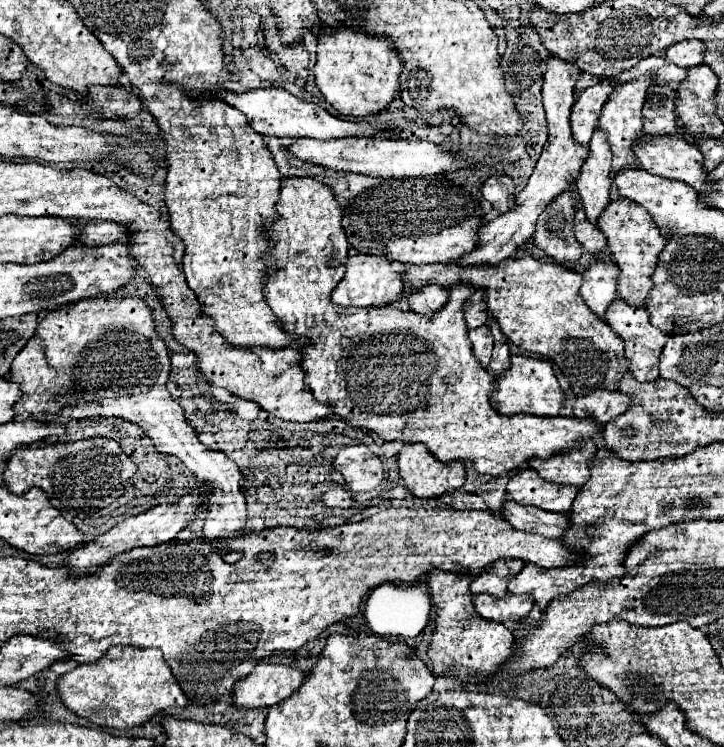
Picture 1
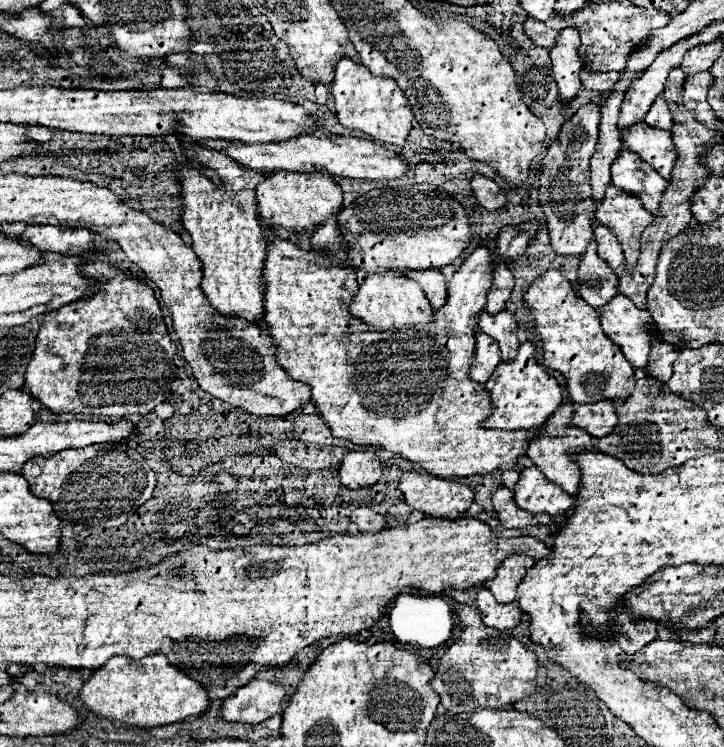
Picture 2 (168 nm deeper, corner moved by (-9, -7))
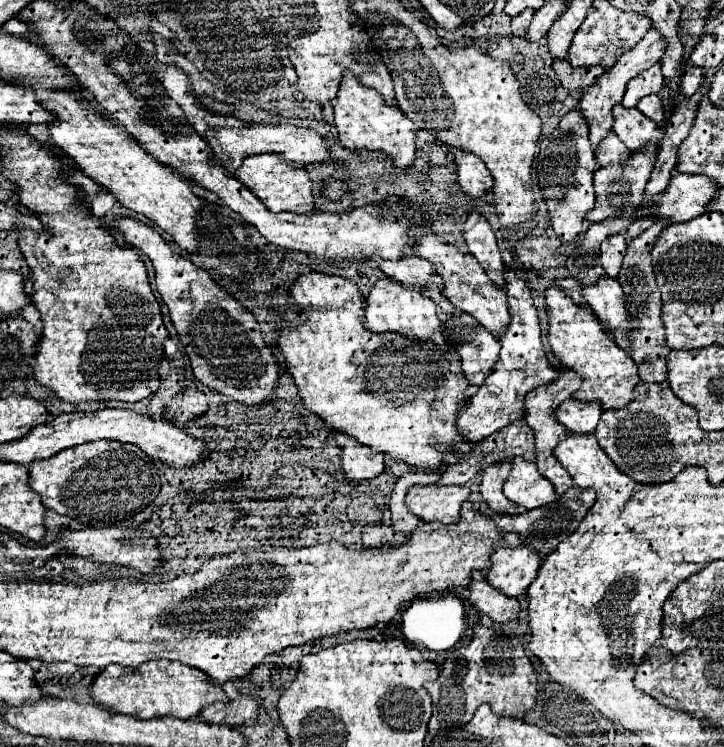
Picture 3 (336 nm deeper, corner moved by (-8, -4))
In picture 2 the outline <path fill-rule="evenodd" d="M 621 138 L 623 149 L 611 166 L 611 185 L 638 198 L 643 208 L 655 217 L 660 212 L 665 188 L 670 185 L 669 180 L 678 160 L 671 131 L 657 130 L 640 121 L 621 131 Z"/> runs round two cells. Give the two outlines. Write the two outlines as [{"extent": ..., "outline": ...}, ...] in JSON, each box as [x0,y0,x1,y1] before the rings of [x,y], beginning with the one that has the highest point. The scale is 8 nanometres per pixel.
[{"extent":[621,121,678,180],"outline":[[[645,121],[621,131],[623,149],[634,152],[665,180],[670,180],[678,160],[671,131],[654,129]]]},{"extent":[611,149,670,217],"outline":[[[621,149],[611,166],[611,185],[636,197],[653,217],[660,212],[665,188],[670,182],[634,152]]]}]

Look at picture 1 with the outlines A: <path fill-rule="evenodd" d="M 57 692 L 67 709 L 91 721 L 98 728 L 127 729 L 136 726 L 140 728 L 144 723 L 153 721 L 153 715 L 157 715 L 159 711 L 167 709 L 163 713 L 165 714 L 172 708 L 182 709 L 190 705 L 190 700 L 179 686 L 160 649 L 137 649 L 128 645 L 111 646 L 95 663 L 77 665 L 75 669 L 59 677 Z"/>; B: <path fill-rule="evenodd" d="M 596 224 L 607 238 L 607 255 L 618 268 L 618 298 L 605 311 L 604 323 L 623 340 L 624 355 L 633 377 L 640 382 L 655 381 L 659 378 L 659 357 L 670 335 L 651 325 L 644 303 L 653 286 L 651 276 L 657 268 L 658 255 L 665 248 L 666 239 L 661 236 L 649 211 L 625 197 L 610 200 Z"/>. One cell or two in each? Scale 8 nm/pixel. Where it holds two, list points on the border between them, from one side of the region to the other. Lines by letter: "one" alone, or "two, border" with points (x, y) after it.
A: one
B: two, border (618, 298), (621, 297), (629, 304), (643, 306)

